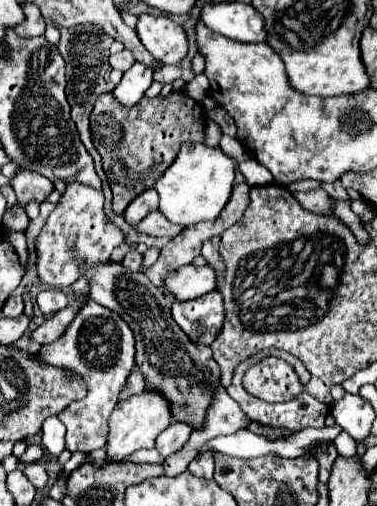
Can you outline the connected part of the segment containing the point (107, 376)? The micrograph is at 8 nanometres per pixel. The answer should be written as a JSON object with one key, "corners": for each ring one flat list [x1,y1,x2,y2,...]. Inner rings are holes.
{"corners":[[87,299,81,311,77,311,69,323,67,331,57,341,43,345,37,357,49,365,67,367,79,373,89,387,85,399,71,403,57,415,67,427,67,449,91,453,93,449,103,447,105,435,109,435,109,415,117,405,117,395,135,365,135,339,133,331,129,331,129,325,117,313]]}

